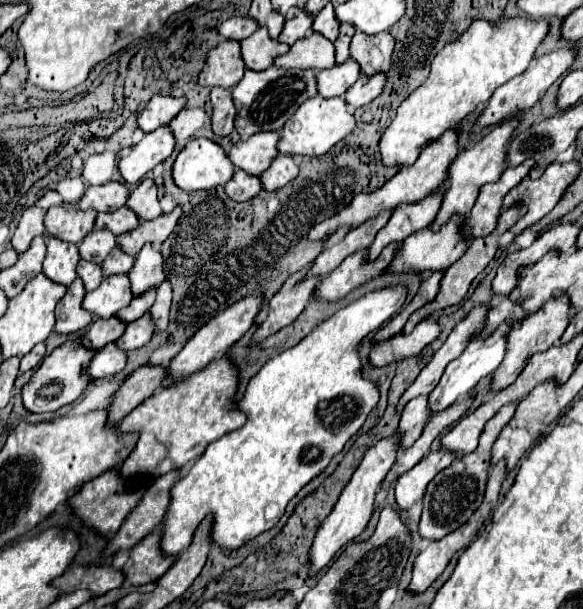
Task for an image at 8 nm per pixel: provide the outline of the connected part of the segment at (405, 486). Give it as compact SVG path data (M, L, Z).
M438 449L428 453L416 467L412 467L408 473L400 475L396 481L396 505L400 511L408 511L416 501L422 499L426 485L440 473L440 469L446 469L456 459L454 453Z

